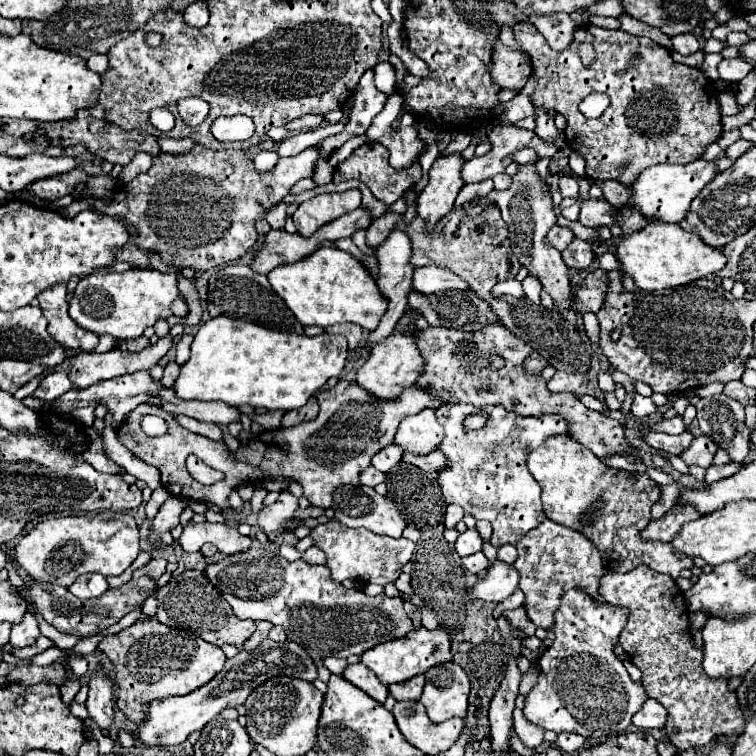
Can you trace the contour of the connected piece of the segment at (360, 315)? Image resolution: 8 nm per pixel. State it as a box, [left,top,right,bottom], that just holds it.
[268,246,388,332]

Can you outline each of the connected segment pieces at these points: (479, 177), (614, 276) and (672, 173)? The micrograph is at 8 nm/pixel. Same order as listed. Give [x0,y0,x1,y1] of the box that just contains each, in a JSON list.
[[462,122,534,184],[608,272,624,294],[630,160,720,222]]

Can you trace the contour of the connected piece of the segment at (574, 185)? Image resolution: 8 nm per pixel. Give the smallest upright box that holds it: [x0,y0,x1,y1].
[558,176,578,198]

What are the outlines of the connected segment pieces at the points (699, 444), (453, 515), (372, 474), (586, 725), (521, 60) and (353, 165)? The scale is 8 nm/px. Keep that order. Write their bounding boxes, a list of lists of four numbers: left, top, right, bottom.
[[680,436,718,468],[446,504,464,528],[360,466,384,486],[524,590,648,738],[492,40,530,90],[332,142,422,204]]

